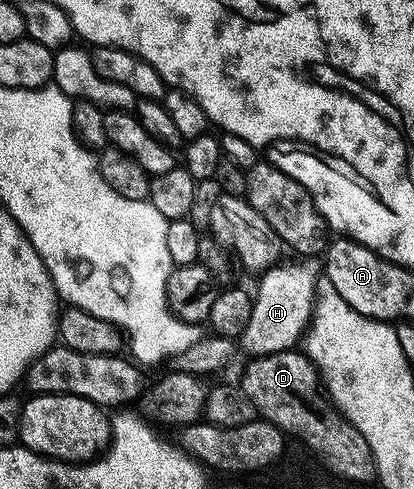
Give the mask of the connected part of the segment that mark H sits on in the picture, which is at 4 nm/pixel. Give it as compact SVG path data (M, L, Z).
M313 260L294 261L290 266L276 265L260 277L261 282L253 296L250 321L243 334L237 338L238 347L247 354L246 357L290 351L308 329L316 300L319 266Z

